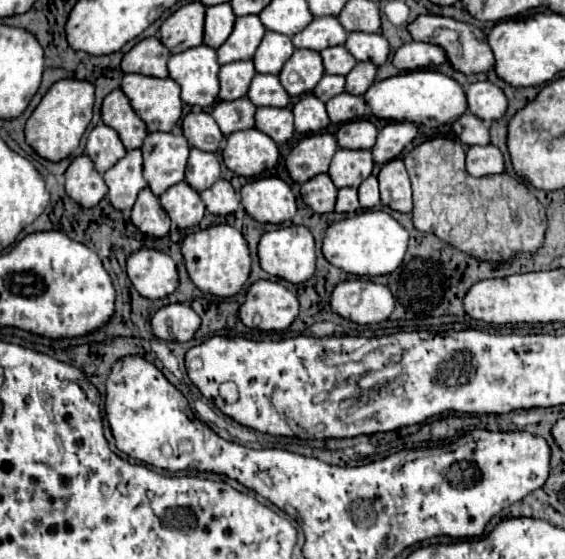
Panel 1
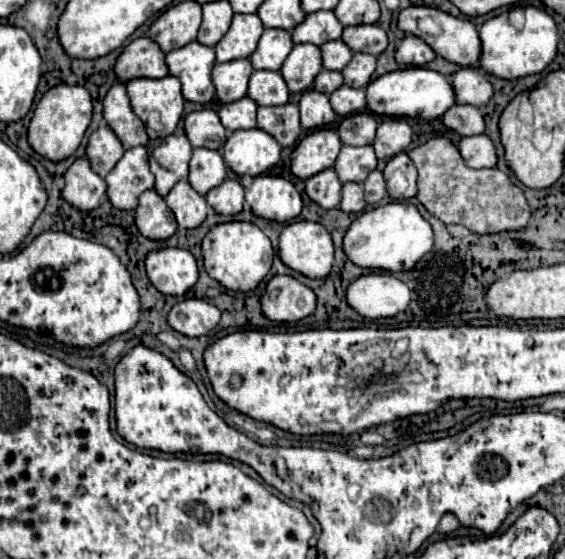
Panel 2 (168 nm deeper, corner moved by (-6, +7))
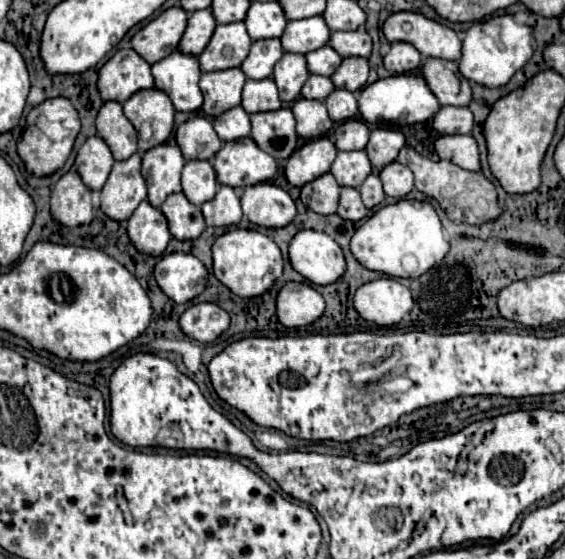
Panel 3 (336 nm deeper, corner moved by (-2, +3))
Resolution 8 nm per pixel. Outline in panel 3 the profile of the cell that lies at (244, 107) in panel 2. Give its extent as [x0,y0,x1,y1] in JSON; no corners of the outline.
[213,106,251,142]

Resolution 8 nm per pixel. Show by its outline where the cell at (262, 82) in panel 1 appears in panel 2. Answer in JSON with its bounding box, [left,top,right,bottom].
[247,70,289,106]

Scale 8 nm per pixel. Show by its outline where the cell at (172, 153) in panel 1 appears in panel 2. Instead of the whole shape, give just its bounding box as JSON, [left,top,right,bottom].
[149,134,191,196]

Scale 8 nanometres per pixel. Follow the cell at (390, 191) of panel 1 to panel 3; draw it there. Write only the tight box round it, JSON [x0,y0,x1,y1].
[379,162,413,198]

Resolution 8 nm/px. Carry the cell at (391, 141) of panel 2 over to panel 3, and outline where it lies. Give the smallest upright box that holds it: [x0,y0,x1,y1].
[367,128,405,168]

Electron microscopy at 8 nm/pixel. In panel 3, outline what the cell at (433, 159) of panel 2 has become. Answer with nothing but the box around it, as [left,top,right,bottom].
[397,148,501,224]

